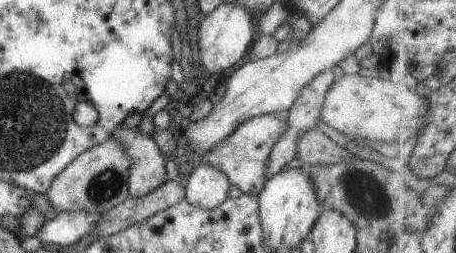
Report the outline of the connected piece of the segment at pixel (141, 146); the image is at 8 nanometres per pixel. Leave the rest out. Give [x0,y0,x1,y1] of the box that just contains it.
[111,124,167,197]

